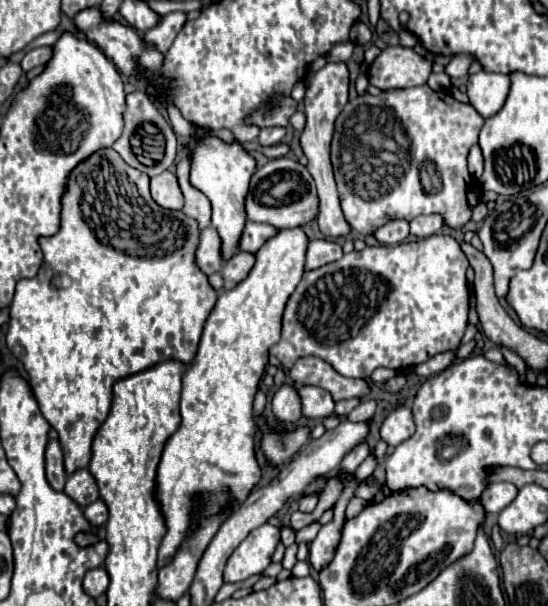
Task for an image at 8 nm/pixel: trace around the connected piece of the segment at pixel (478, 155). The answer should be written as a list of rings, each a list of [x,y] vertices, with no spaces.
[[[475,144],[470,149],[467,161],[468,161],[468,170],[471,173],[471,175],[479,179],[484,170],[484,159],[478,144]]]

